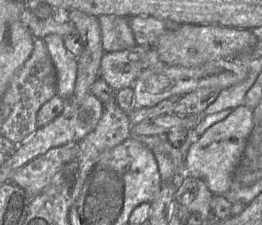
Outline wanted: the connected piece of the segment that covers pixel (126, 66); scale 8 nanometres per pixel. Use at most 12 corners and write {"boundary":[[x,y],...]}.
{"boundary":[[136,45],[105,52],[99,77],[114,91],[132,88],[157,62]]}

